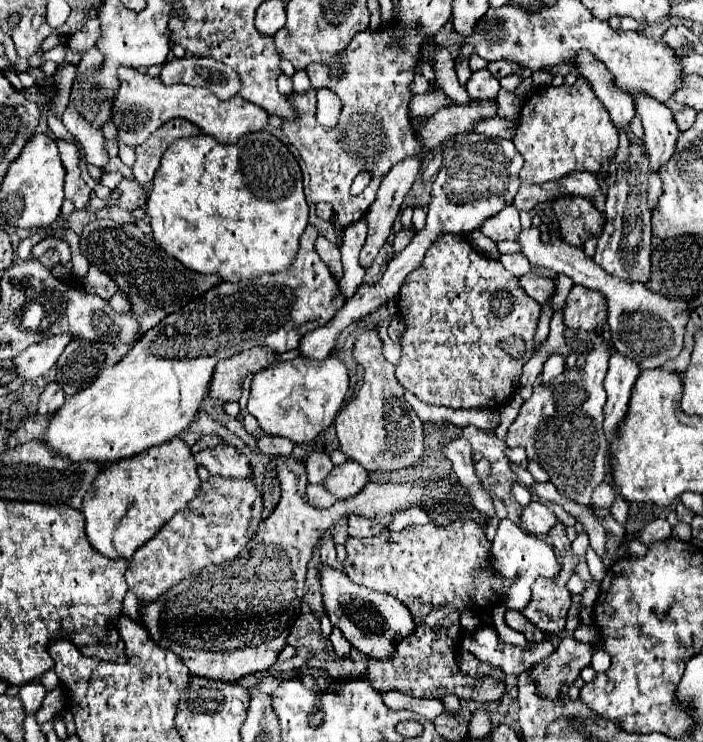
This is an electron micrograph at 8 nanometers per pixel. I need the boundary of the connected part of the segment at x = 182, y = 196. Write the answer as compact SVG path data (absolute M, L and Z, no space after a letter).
M269 131L243 135L235 145L223 145L205 133L185 137L175 141L161 159L147 197L147 215L157 245L187 269L219 275L231 283L263 273L279 273L293 263L307 225L301 169L291 151Z

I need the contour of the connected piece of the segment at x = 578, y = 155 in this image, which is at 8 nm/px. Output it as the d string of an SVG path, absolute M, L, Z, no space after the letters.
M577 77L575 85L539 87L525 101L513 137L517 151L525 159L519 173L521 183L541 185L547 181L559 181L577 171L599 175L603 163L615 157L617 139L619 133L613 127L605 105L597 99L585 77Z

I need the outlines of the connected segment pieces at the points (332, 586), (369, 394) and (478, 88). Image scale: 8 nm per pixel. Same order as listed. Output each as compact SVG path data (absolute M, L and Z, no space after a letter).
M317 565L319 579L321 579L321 593L323 593L323 607L329 615L333 627L341 629L345 639L351 643L353 649L369 655L369 657L389 657L395 649L395 645L413 631L413 617L409 609L397 601L395 597L387 593L377 593L373 589L367 589L363 585L353 583L343 571L329 567L329 565Z
M369 329L359 335L353 357L363 365L363 385L357 397L347 403L335 417L335 429L339 447L347 459L357 461L367 473L385 473L413 467L423 455L423 423L415 415L413 407L403 397L403 387L395 379L395 367L383 357L383 341L377 329Z
M483 69L483 71L477 71L477 73L473 73L469 77L465 89L471 95L471 99L485 101L485 99L497 97L497 93L499 93L501 87L499 87L499 81L487 69Z

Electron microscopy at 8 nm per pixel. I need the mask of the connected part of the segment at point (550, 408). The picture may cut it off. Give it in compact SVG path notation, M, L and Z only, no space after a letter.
M597 335L593 339L593 349L587 351L585 367L565 369L553 385L535 387L505 437L509 447L523 445L529 459L537 459L539 465L551 475L555 487L561 485L567 497L583 507L591 507L591 493L605 477L607 443L603 435L603 379L609 357L609 347L603 343L601 335Z

